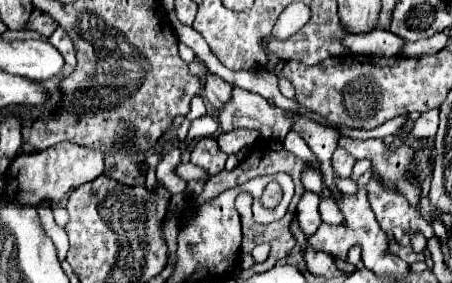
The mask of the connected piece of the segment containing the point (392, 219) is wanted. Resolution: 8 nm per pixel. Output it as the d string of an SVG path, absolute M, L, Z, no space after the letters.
M374 172L374 180L366 186L366 192L368 192L368 200L370 200L372 212L374 212L376 220L378 220L378 224L380 224L380 228L382 228L382 230L386 232L386 236L390 238L390 252L398 254L402 260L408 260L410 264L422 260L424 256L422 256L422 254L416 254L416 252L412 250L410 238L408 238L406 232L408 232L408 230L421 230L427 240L429 240L435 236L430 223L422 219L422 214L420 214L416 208L412 208L396 190L386 188L386 186L380 182L380 178L378 178L376 172Z

